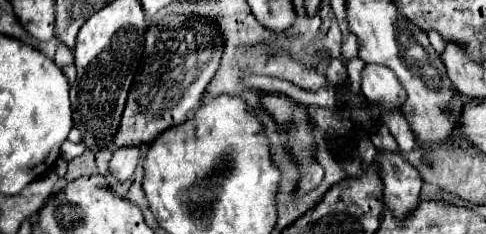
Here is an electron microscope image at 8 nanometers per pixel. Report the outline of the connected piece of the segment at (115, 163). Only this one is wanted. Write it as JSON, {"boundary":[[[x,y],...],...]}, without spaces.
{"boundary":[[[142,145],[118,147],[110,161],[110,173],[118,179],[130,179],[136,169],[136,163],[140,159],[140,151],[142,151]]]}

